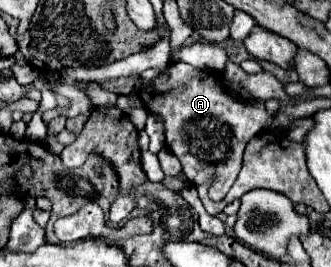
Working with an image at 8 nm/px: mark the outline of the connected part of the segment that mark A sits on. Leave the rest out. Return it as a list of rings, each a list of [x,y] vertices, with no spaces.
[[[172,62],[164,74],[160,74],[138,94],[148,112],[158,112],[164,118],[166,148],[182,162],[182,172],[186,178],[196,186],[210,178],[214,180],[210,186],[210,198],[214,202],[220,202],[234,184],[250,138],[272,122],[264,102],[248,106],[224,92],[220,86],[220,76],[210,76],[208,72],[192,68],[184,62]]]

